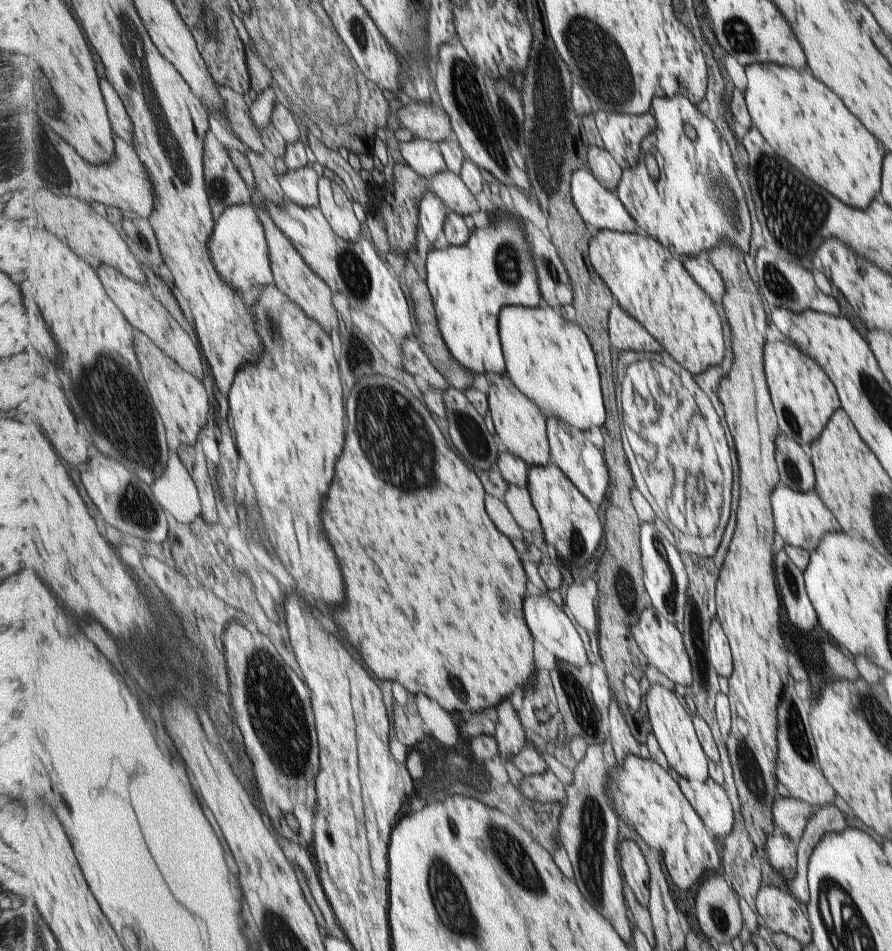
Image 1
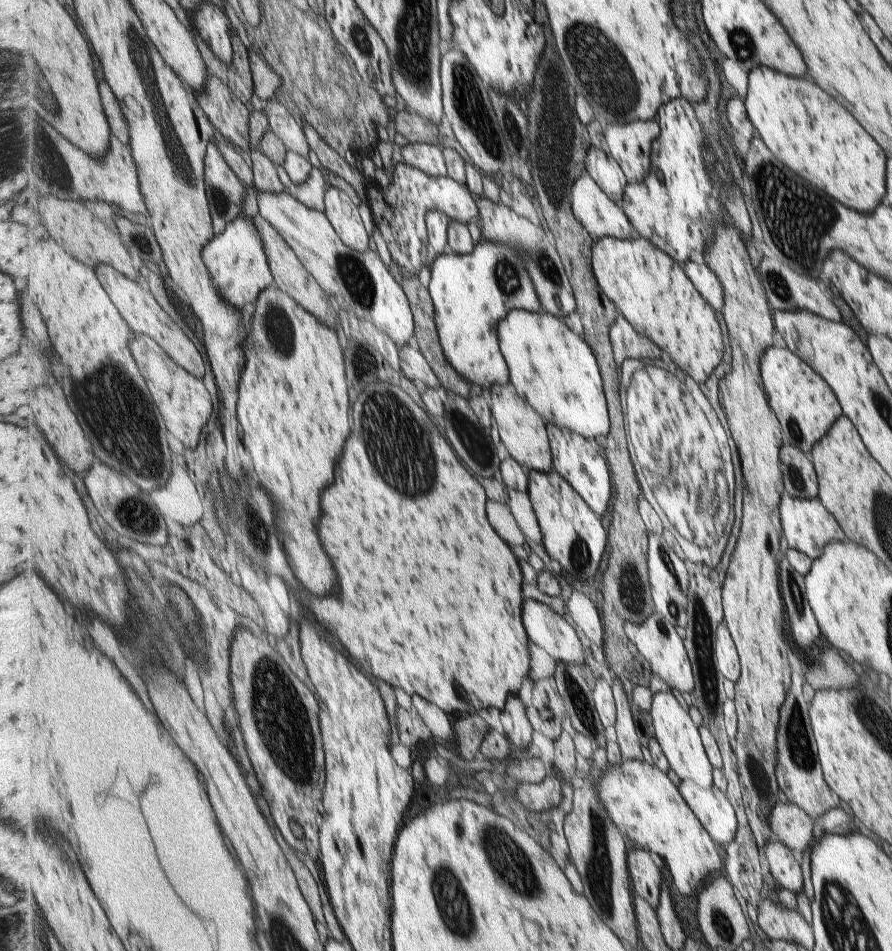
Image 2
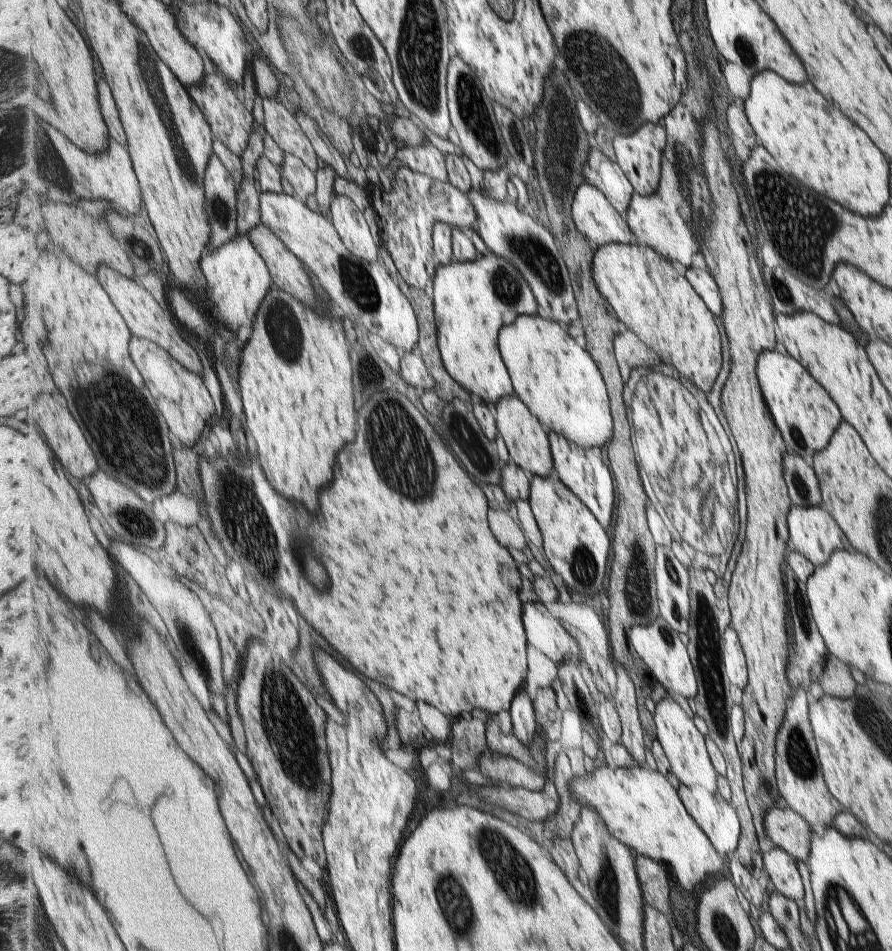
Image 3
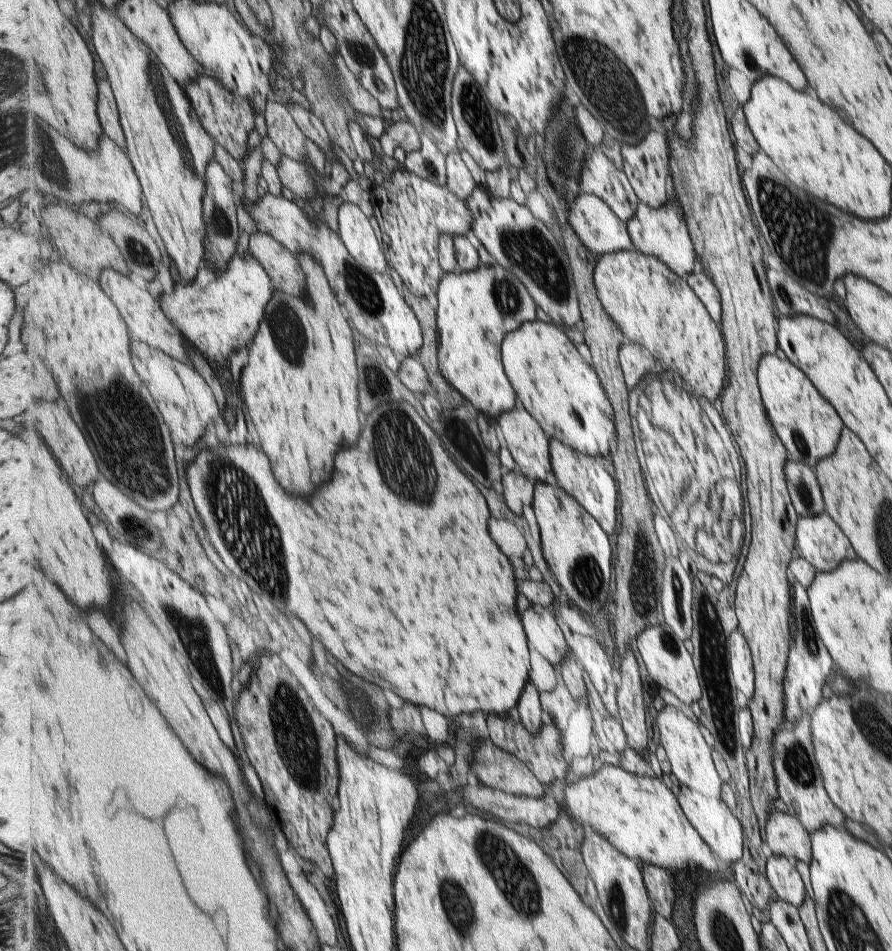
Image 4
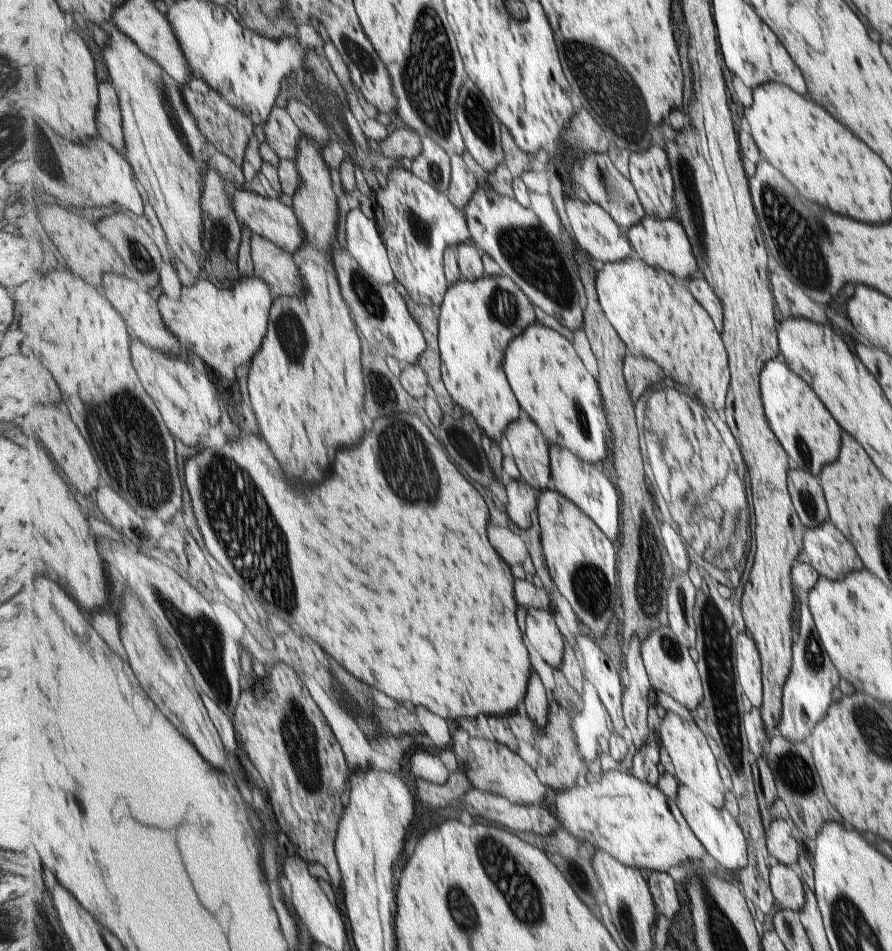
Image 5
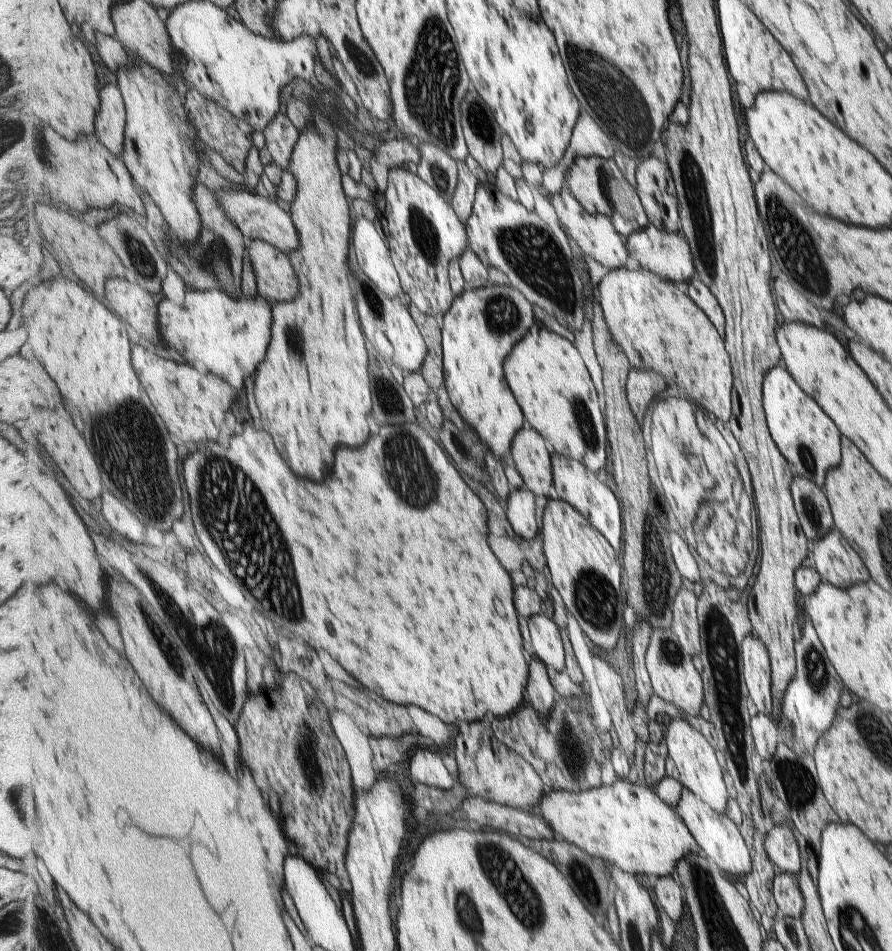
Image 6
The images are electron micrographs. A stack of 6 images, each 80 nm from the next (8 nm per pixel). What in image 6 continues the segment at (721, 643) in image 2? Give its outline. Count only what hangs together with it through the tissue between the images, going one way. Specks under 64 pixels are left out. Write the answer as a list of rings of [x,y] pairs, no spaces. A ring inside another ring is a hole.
[[[749,634],[741,641],[743,682],[755,708],[765,716],[772,716],[770,658],[759,638]]]

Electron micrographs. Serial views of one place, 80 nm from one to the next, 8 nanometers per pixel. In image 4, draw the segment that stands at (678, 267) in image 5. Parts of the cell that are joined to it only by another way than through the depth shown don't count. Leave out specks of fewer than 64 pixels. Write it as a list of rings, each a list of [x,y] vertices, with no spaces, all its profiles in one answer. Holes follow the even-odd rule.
[[[672,190],[670,200],[660,209],[654,209],[640,202],[636,216],[627,225],[630,237],[636,246],[635,250],[658,258],[669,265],[669,268],[672,268],[679,276],[687,277],[693,270],[696,254],[689,238],[688,224],[683,212],[682,204]]]

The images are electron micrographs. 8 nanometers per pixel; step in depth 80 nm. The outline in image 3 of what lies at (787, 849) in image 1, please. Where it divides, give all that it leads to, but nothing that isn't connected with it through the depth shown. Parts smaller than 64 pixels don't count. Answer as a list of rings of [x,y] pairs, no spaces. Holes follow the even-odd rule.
[[[775,846],[770,852],[762,853],[763,868],[775,886],[775,891],[798,902],[803,898],[803,887],[795,861],[784,850]]]

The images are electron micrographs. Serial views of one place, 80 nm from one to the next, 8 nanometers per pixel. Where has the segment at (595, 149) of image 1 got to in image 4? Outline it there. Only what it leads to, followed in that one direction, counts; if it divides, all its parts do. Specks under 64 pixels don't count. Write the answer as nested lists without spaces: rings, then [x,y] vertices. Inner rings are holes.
[[[599,147],[585,160],[580,192],[601,197],[625,224],[636,216],[640,205],[627,173]]]

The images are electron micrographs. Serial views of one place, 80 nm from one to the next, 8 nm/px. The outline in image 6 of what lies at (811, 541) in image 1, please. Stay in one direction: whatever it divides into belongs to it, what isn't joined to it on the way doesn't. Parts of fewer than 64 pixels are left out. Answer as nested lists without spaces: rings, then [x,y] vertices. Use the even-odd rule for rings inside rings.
[[[835,528],[816,540],[811,552],[821,581],[843,590],[870,580],[870,574],[857,553],[851,551],[847,541]]]

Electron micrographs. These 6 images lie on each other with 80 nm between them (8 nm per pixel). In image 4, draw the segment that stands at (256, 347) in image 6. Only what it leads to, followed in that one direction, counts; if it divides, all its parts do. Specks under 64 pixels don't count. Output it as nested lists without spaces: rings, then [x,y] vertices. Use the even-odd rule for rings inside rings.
[[[237,252],[225,271],[204,264],[194,281],[179,285],[172,295],[164,293],[159,301],[182,335],[211,362],[225,367],[233,354],[241,348],[249,350],[254,343],[274,293],[273,281],[260,261],[251,252],[247,259]]]

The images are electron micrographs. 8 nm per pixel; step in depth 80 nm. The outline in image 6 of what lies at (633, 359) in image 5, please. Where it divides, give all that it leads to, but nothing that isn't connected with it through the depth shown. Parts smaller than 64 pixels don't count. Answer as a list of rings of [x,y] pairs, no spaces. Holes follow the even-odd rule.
[[[632,368],[627,383],[628,401],[641,424],[653,398],[659,398],[659,392],[667,390],[668,385],[665,378],[657,372],[641,372]]]

